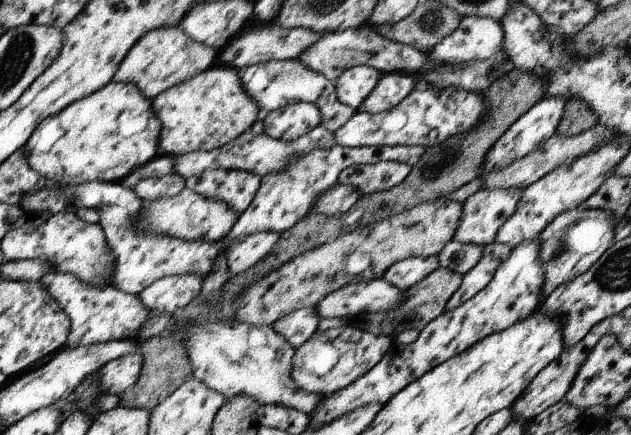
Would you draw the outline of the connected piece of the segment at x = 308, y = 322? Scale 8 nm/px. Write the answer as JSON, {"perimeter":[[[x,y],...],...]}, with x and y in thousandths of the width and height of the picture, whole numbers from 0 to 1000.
{"perimeter":[[[485,706],[452,722],[428,749],[471,802],[499,768],[507,733],[501,708]]]}

